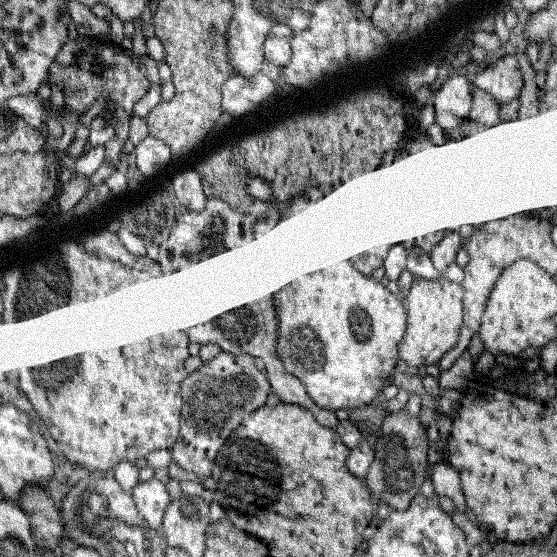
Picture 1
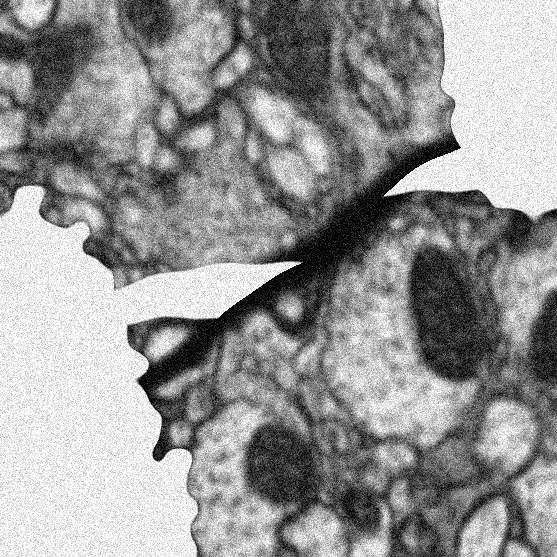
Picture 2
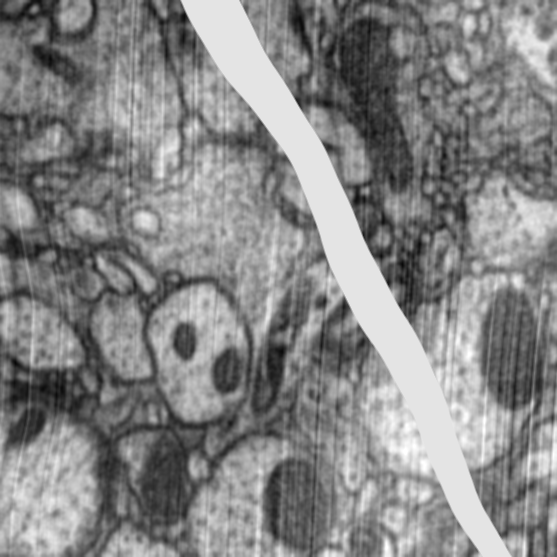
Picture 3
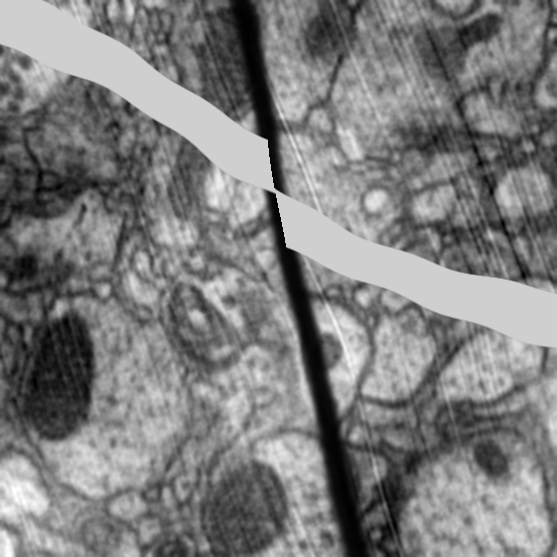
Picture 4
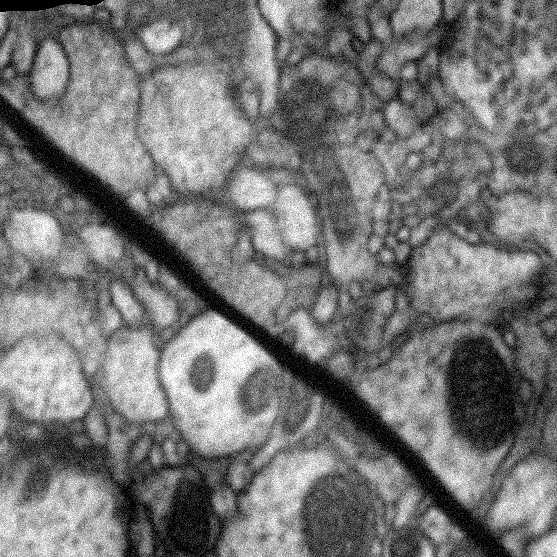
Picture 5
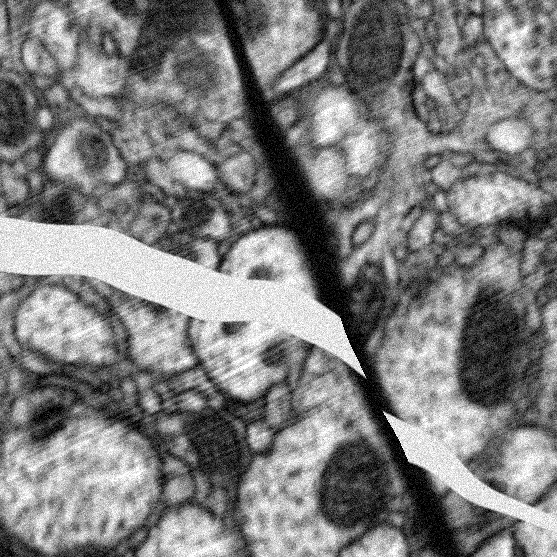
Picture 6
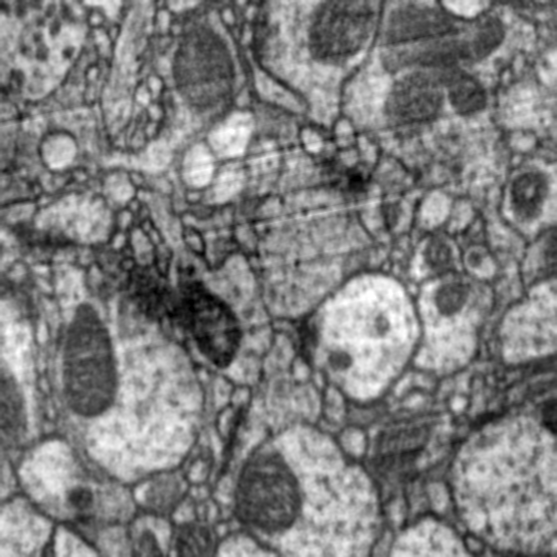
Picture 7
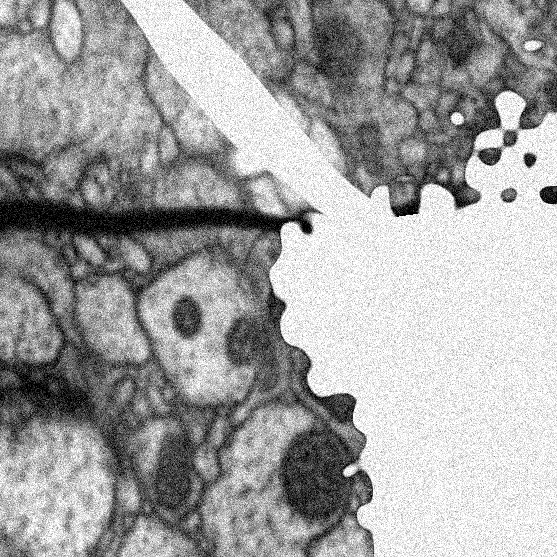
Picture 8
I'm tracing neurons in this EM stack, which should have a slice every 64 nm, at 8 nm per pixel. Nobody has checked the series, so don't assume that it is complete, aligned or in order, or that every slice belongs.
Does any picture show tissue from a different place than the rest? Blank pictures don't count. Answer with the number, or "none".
none

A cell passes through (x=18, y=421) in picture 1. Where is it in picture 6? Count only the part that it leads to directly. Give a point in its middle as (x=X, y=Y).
(x=528, y=462)

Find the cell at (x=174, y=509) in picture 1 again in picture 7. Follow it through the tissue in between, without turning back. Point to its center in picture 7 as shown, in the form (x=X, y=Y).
(x=192, y=555)

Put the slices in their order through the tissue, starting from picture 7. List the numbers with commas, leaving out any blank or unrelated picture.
7, 6, 2, 4, 3, 5, 8, 1

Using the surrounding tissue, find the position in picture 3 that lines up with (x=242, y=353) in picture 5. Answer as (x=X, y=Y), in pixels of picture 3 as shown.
(x=221, y=328)

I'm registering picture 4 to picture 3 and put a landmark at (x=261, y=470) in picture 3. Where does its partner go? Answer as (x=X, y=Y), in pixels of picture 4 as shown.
(x=289, y=470)

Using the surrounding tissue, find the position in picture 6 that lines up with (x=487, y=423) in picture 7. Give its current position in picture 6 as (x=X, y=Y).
(x=120, y=423)

